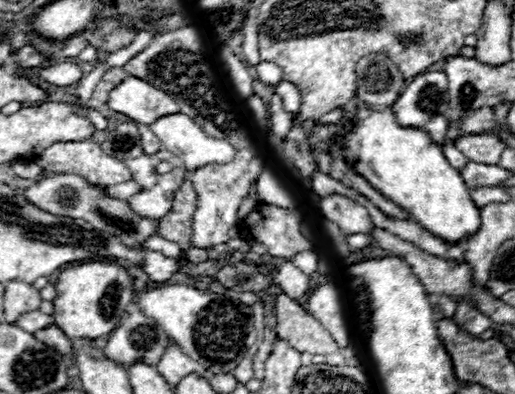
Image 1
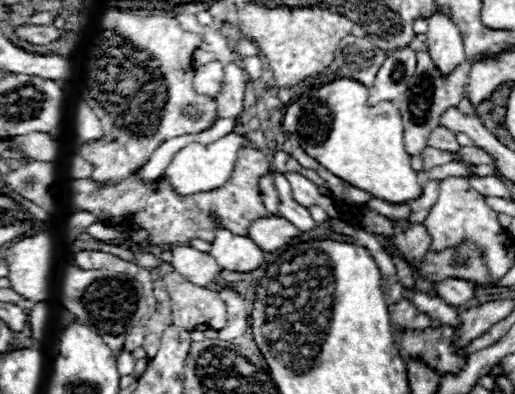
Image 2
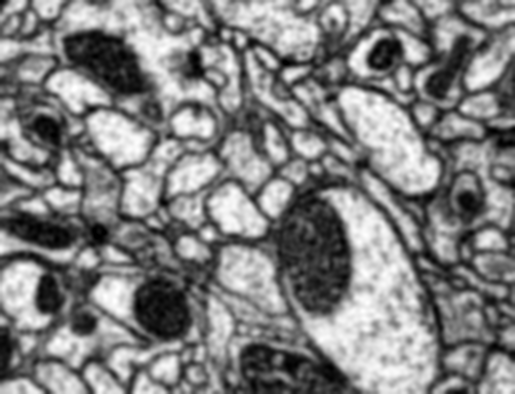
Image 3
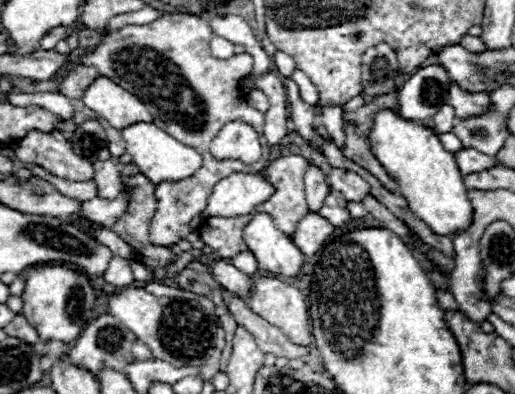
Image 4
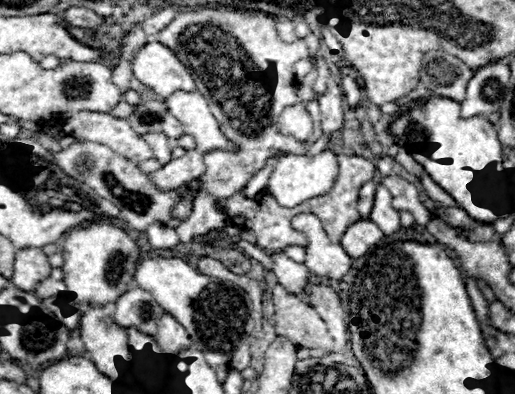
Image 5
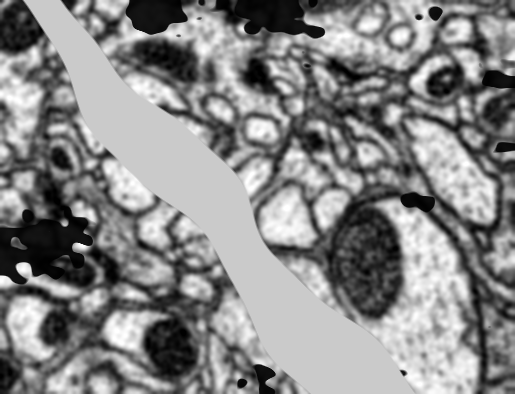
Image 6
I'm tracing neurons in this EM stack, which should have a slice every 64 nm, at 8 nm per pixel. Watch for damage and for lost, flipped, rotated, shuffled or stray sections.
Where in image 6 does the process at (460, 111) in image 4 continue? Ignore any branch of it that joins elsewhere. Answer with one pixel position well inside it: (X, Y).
(473, 67)

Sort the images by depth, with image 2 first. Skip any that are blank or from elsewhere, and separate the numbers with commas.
2, 5, 1, 4, 3, 6

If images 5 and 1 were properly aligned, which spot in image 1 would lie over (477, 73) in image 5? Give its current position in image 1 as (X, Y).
(417, 78)

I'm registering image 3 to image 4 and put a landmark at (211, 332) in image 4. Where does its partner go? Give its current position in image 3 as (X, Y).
(186, 307)

